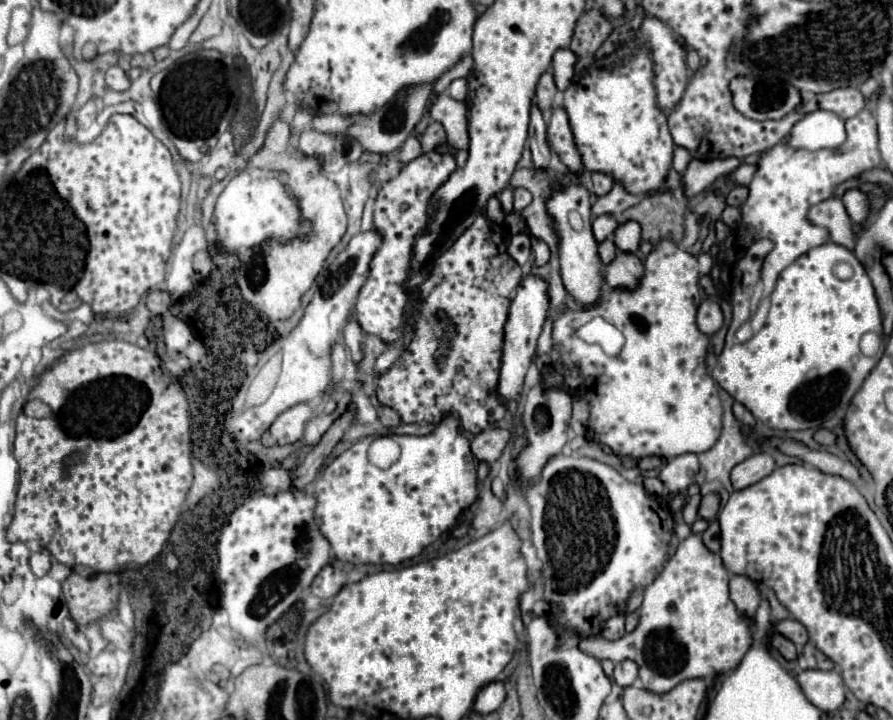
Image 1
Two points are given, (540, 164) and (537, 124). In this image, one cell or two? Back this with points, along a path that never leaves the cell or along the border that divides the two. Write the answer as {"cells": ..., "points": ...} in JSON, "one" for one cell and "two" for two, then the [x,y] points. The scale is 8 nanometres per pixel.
{"cells":"one","points":[[545,158]]}

